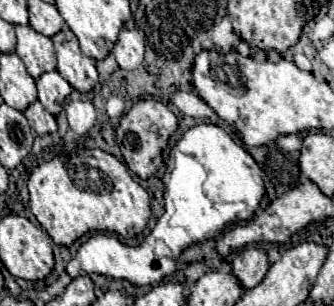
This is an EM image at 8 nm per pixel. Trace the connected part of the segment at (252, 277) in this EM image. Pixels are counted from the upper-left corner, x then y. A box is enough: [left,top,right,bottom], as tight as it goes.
[232,247,270,289]

